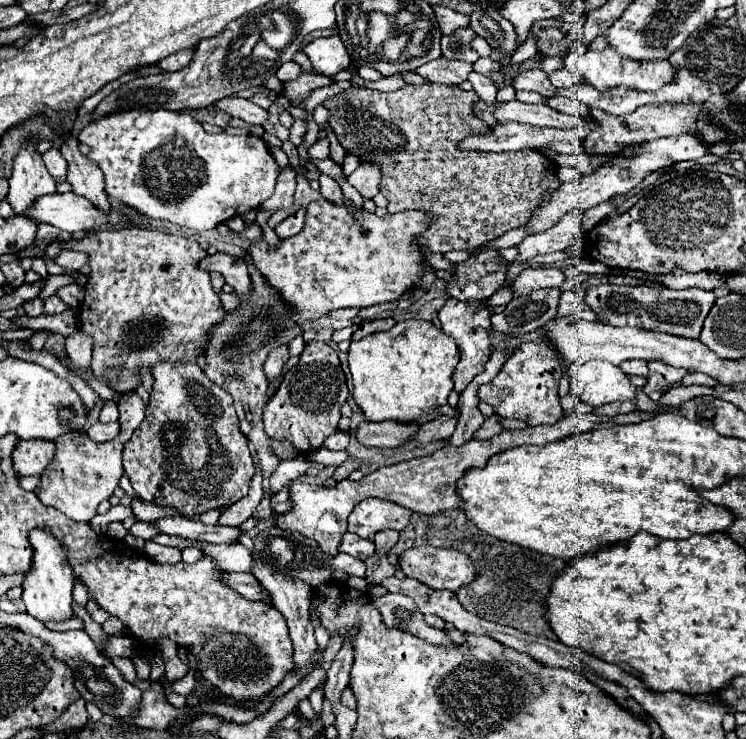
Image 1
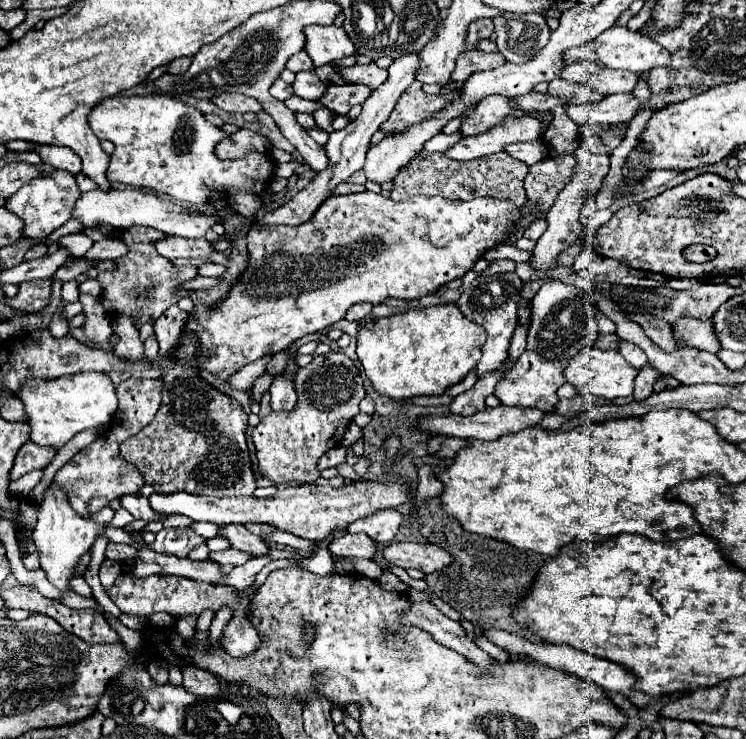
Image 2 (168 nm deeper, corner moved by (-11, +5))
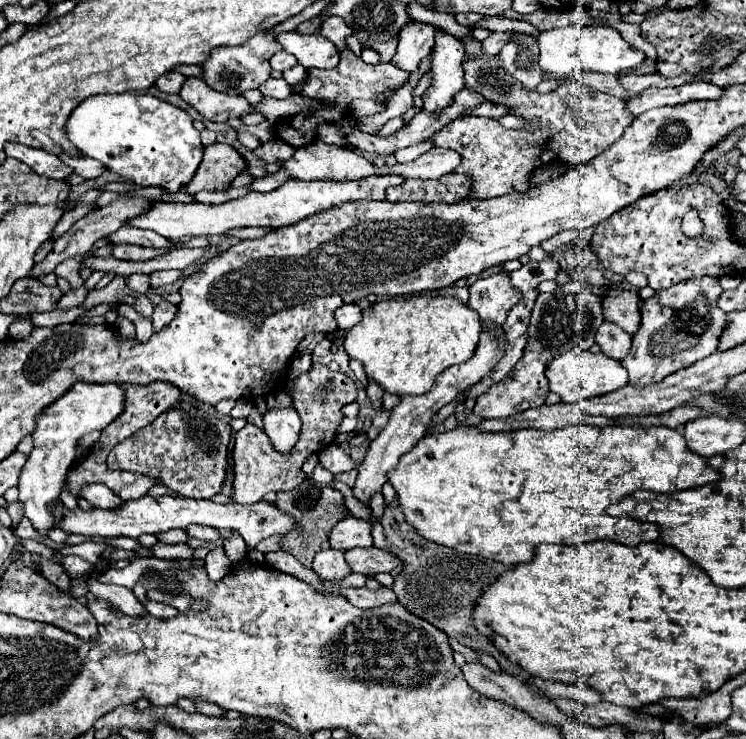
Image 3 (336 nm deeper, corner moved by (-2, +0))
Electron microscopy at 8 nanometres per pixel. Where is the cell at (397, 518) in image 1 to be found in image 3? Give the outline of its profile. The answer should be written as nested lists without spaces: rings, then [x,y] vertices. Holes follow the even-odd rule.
[[[353,515],[341,519],[329,533],[329,545],[333,549],[353,549],[353,547],[371,547],[371,523],[357,519]]]

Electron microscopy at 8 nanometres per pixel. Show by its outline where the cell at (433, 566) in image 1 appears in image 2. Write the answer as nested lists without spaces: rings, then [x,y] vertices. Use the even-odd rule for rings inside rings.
[[[392,542],[384,548],[384,558],[400,568],[416,568],[424,574],[442,572],[452,564],[448,550],[436,544],[418,544],[418,542]]]

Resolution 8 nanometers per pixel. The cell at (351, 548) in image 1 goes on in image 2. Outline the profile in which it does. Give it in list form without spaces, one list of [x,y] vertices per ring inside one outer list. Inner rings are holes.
[[[344,532],[340,538],[330,542],[330,554],[336,556],[360,556],[360,558],[374,558],[378,544],[372,542],[366,534],[348,534]]]

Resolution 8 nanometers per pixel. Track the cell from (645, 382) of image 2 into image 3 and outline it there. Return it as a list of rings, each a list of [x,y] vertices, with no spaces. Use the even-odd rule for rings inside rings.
[[[687,279],[669,289],[659,289],[641,303],[641,327],[633,335],[631,351],[621,359],[629,371],[629,385],[651,385],[663,377],[685,369],[717,351],[719,337],[729,323],[729,315],[719,309],[717,299],[723,293],[719,279]]]

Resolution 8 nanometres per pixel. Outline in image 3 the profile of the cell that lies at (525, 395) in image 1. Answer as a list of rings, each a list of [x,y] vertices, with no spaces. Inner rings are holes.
[[[577,281],[559,285],[553,293],[541,293],[531,313],[527,347],[523,351],[523,357],[515,365],[515,371],[511,371],[511,379],[495,383],[495,387],[491,387],[487,395],[481,395],[475,403],[473,413],[483,419],[495,419],[495,417],[509,417],[527,411],[531,407],[543,405],[549,393],[549,383],[545,377],[547,361],[561,355],[563,351],[577,347],[579,341],[585,335],[589,335],[589,331],[597,331],[601,323],[603,323],[601,297],[587,287],[581,287]]]

